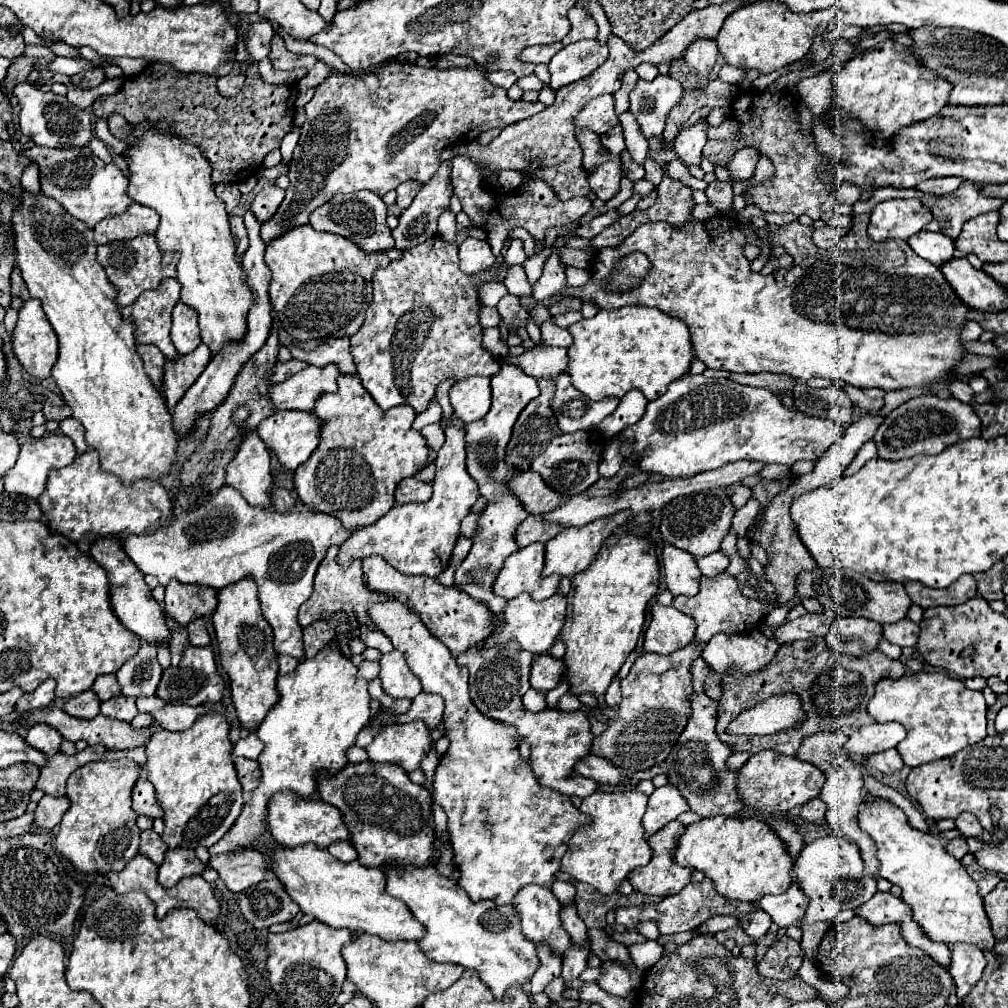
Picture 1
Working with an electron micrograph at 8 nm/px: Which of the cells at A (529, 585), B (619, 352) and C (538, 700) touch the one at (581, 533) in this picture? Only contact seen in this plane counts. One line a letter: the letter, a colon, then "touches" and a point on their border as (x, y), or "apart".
A: touches (543, 565)
B: apart
C: apart

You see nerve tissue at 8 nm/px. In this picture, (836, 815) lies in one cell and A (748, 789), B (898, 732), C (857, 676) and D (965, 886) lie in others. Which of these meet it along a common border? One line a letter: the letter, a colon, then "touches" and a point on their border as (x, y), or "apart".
A: touches (816, 767)
B: touches (842, 748)
C: touches (814, 733)
D: touches (870, 838)

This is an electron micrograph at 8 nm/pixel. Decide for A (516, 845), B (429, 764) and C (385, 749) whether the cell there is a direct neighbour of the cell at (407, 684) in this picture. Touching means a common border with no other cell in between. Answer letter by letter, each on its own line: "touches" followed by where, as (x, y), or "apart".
A: touches (408, 667)
B: apart
C: apart

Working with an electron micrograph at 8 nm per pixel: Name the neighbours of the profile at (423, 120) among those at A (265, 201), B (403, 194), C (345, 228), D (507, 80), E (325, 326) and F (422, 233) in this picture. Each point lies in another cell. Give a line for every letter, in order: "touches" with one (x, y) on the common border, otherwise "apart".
A: touches (277, 209)
B: touches (407, 181)
C: touches (343, 193)
D: touches (493, 83)
E: touches (286, 231)
F: touches (433, 175)

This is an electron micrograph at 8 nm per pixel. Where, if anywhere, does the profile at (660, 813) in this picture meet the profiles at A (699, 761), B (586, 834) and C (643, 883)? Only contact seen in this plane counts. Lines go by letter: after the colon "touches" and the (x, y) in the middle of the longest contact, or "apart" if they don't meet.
A: touches (681, 794)
B: touches (641, 817)
C: touches (661, 827)

